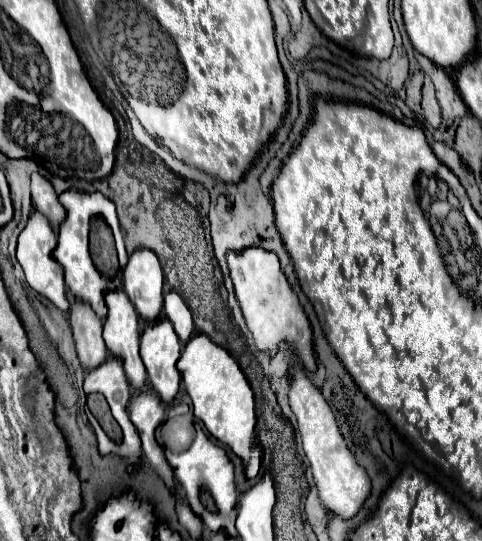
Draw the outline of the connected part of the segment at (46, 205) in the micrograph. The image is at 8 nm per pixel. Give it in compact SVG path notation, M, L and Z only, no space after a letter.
M41 174L31 176L31 200L33 208L41 212L49 220L51 228L57 232L57 228L65 220L65 208L61 206L51 182L45 180Z

